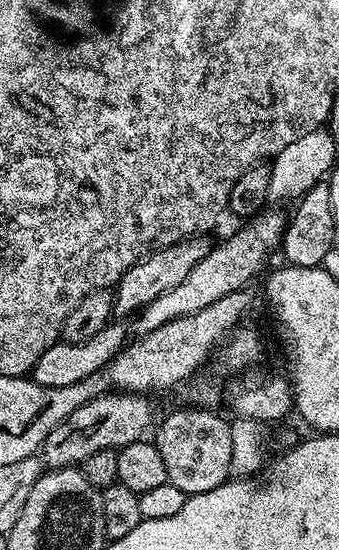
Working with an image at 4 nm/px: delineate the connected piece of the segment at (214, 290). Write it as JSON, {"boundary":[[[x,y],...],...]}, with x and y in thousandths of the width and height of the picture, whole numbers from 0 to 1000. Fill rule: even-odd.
{"boundary":[[[782,380],[764,393],[746,395],[740,402],[711,415],[699,425],[684,425],[652,447],[628,445],[572,489],[560,502],[525,516],[525,524],[501,524],[478,538],[466,538],[440,556],[410,565],[401,585],[404,602],[413,607],[454,604],[454,596],[478,596],[501,582],[546,578],[563,571],[596,567],[631,545],[655,545],[655,538],[678,538],[696,527],[717,527],[735,518],[740,505],[755,505],[767,496],[782,496],[779,482],[802,462],[802,453],[823,449],[838,436],[838,415],[844,409],[841,391],[826,391],[814,382]]]}

